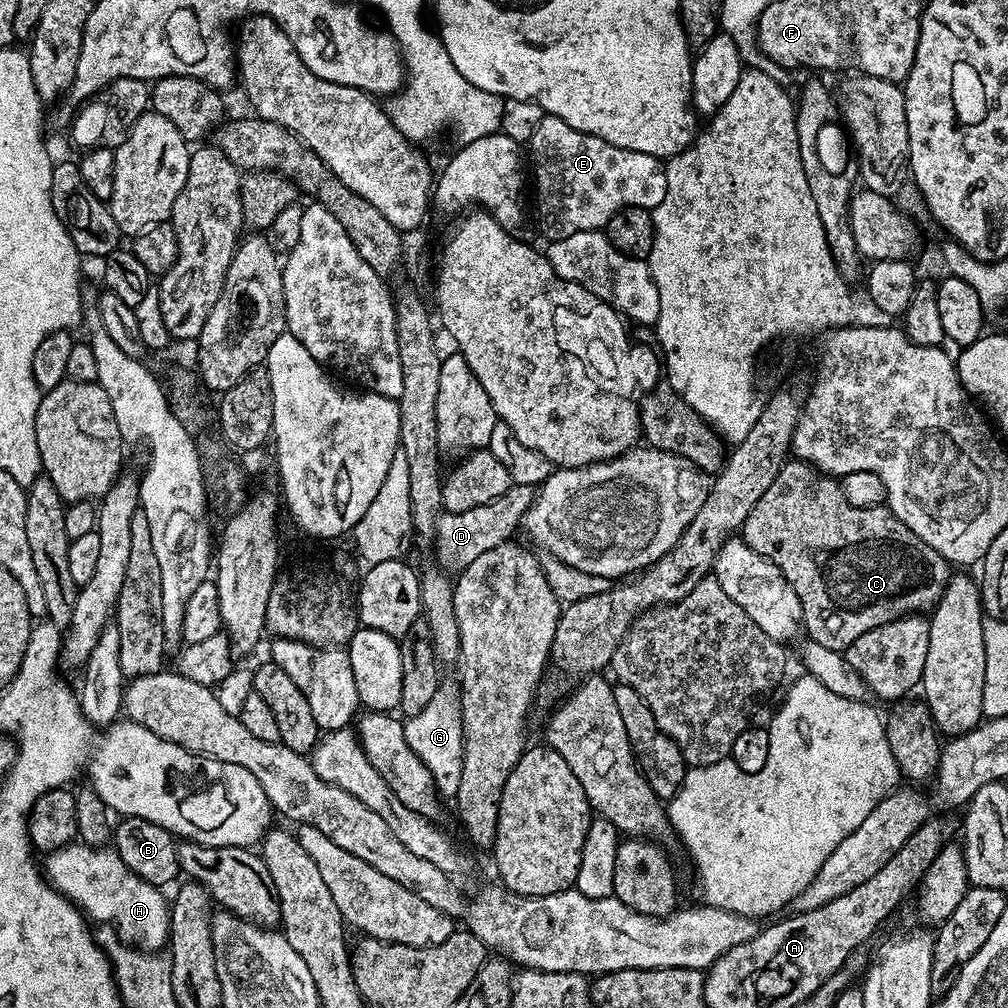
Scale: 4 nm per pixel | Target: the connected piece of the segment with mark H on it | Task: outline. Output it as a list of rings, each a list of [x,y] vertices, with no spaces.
[[[81,842],[47,853],[42,871],[52,887],[71,900],[89,921],[113,924],[129,945],[140,950],[160,950],[170,940],[170,900],[157,885],[146,882],[126,866],[115,847],[92,848]]]

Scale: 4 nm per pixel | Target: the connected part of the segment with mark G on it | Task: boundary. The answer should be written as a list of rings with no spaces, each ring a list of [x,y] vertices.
[[[441,683],[440,689],[430,698],[419,714],[404,720],[406,742],[410,742],[410,750],[418,754],[418,758],[426,766],[432,776],[432,783],[441,797],[455,797],[458,782],[462,782],[462,758],[464,757],[464,727],[462,726],[462,710],[460,709],[461,693],[455,683]]]

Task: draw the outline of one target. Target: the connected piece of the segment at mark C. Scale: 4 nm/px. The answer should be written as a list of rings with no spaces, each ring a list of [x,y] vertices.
[[[795,458],[789,459],[770,490],[750,510],[742,538],[750,550],[771,560],[786,582],[790,582],[794,594],[798,594],[804,611],[803,631],[835,652],[847,650],[854,638],[866,634],[866,630],[935,608],[954,574],[953,565],[934,546],[922,542],[888,507],[850,506],[843,483],[837,477],[825,476],[811,464]]]

